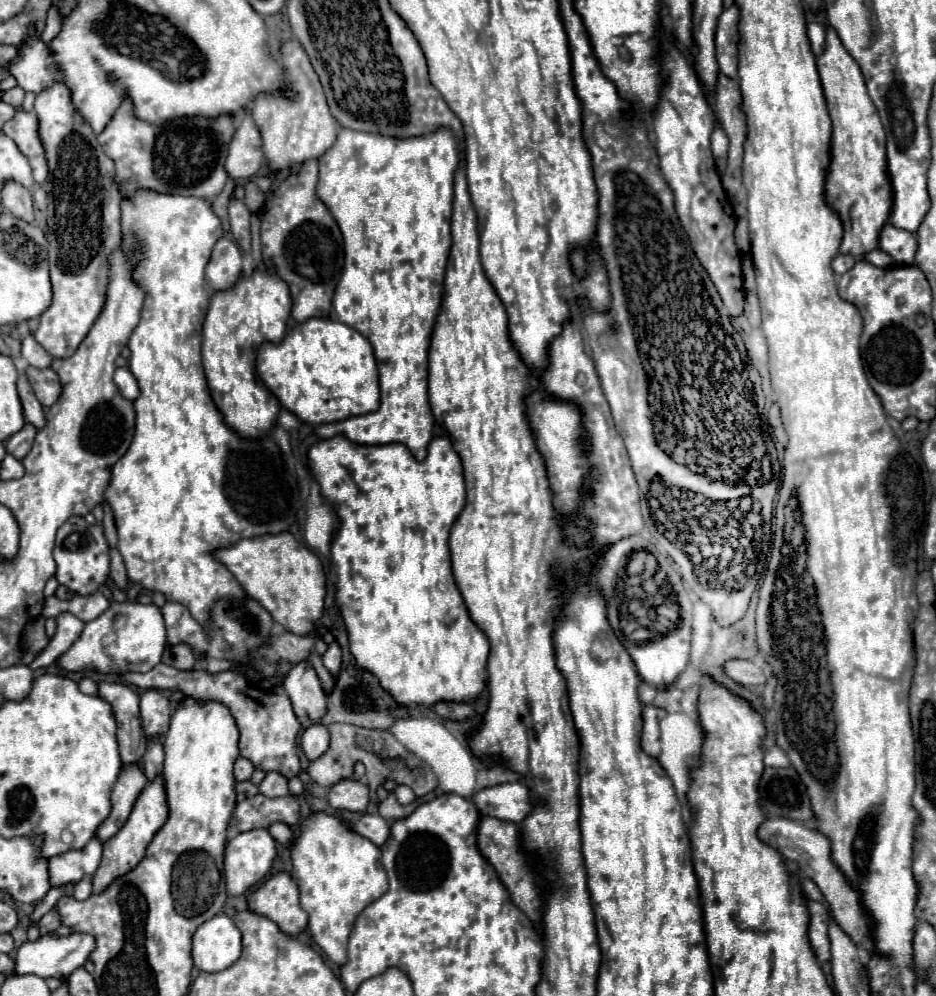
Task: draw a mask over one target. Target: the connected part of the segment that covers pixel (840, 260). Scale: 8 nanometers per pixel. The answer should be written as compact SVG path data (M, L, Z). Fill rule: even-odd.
M843 253L835 255L835 259L833 259L833 263L831 263L831 267L833 267L833 271L835 271L837 275L843 275L843 273L849 271L853 265L855 265L855 257L853 257L853 255L843 255Z

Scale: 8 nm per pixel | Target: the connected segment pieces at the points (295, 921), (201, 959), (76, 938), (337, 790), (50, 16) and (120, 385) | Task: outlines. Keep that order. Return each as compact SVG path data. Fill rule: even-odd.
M277 873L261 885L249 897L249 909L275 919L289 935L297 935L307 925L307 913L299 905L297 883L287 873Z
M215 915L193 935L193 965L201 971L223 971L241 955L241 933L227 915Z
M71 933L71 935L41 935L37 941L25 941L15 955L15 975L39 975L39 977L57 977L67 979L75 969L83 967L91 953L95 951L95 937L89 933Z
M343 779L329 789L327 803L335 811L355 811L363 813L369 803L369 789L361 781Z
M51 7L49 13L47 13L47 27L45 27L45 31L43 31L41 37L47 39L47 41L51 41L57 33L59 33L59 15L57 15L55 7Z
M119 367L117 371L115 371L115 385L117 385L117 389L119 389L119 393L125 397L125 399L129 399L129 401L133 401L133 399L137 399L139 397L139 387L137 387L137 383L135 383L135 377L131 375L131 371L127 369L127 367Z

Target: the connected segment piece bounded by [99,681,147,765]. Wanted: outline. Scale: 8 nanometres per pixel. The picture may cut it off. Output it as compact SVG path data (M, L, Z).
M99 683L99 695L113 707L117 719L117 741L121 761L135 763L145 755L147 739L143 739L143 727L139 727L139 695L125 683Z

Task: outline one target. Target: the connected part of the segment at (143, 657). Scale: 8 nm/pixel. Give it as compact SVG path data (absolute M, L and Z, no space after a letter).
M111 601L105 613L85 623L81 637L57 661L67 671L95 669L101 673L119 673L119 671L145 673L161 661L165 647L167 647L167 631L161 609L157 605L139 601L125 601L125 603Z

